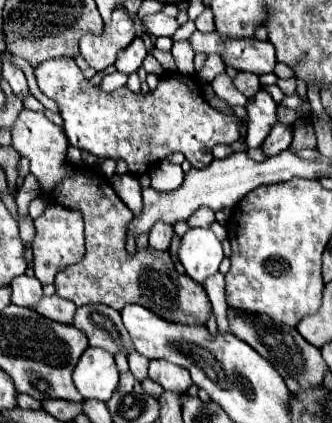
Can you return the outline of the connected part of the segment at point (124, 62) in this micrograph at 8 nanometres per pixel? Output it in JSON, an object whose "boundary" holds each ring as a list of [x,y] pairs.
{"boundary":[[[134,38],[132,44],[128,44],[128,48],[122,48],[116,56],[116,70],[122,74],[132,74],[142,66],[142,60],[146,58],[146,46],[142,42],[142,38]]]}

